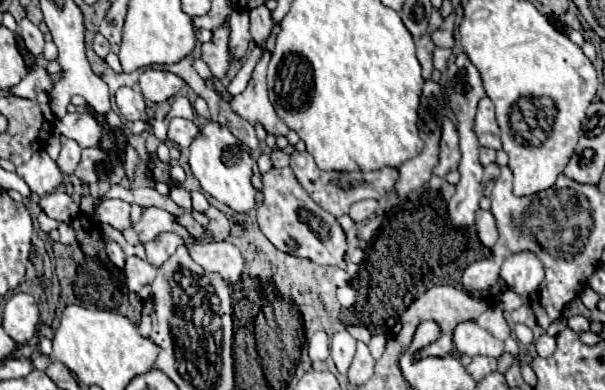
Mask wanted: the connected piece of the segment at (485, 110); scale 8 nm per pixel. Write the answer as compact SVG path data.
M490 98L480 100L478 114L476 114L476 120L474 120L474 130L476 130L480 146L494 148L494 150L502 148L500 128L498 128L498 122L496 122L496 116L494 116L494 104L492 104Z

